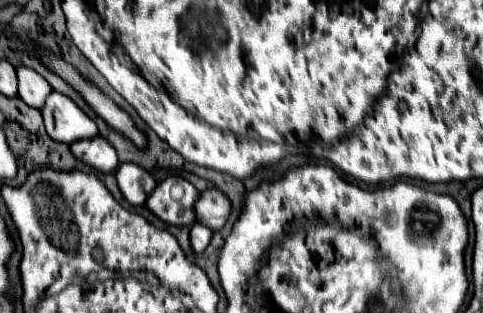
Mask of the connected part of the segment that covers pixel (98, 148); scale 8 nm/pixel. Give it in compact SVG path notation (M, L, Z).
M101 136L73 142L69 148L71 148L71 154L73 154L77 160L83 160L87 166L95 168L97 172L109 174L109 172L115 172L117 166L119 166L119 162L117 162L117 152L115 152L113 146L111 146L107 140L103 140Z

